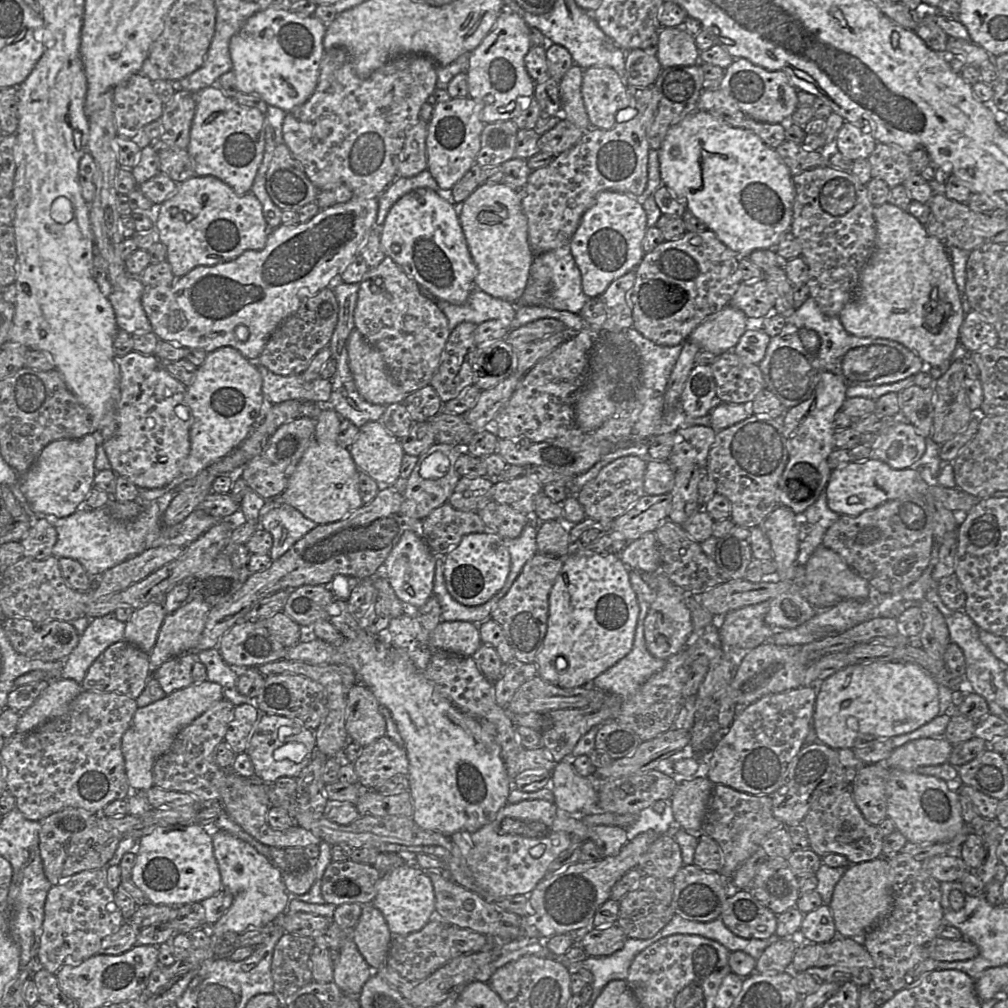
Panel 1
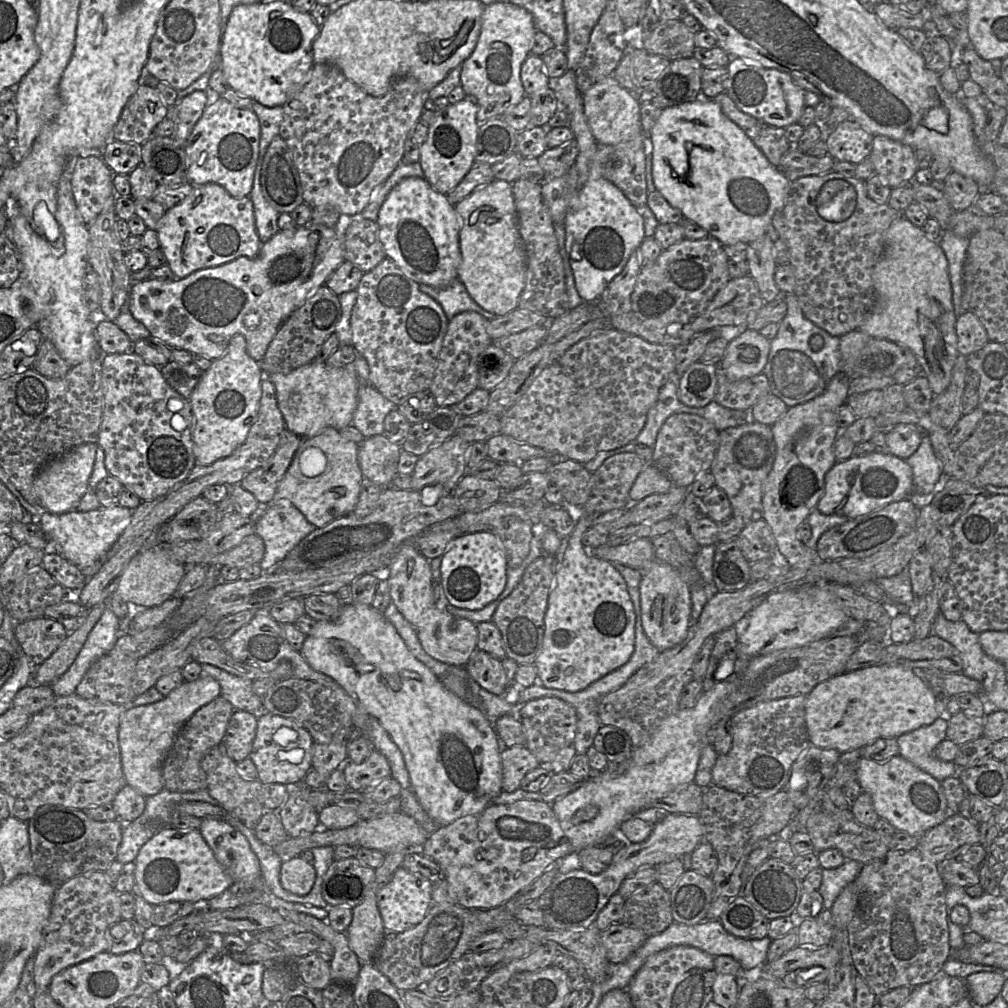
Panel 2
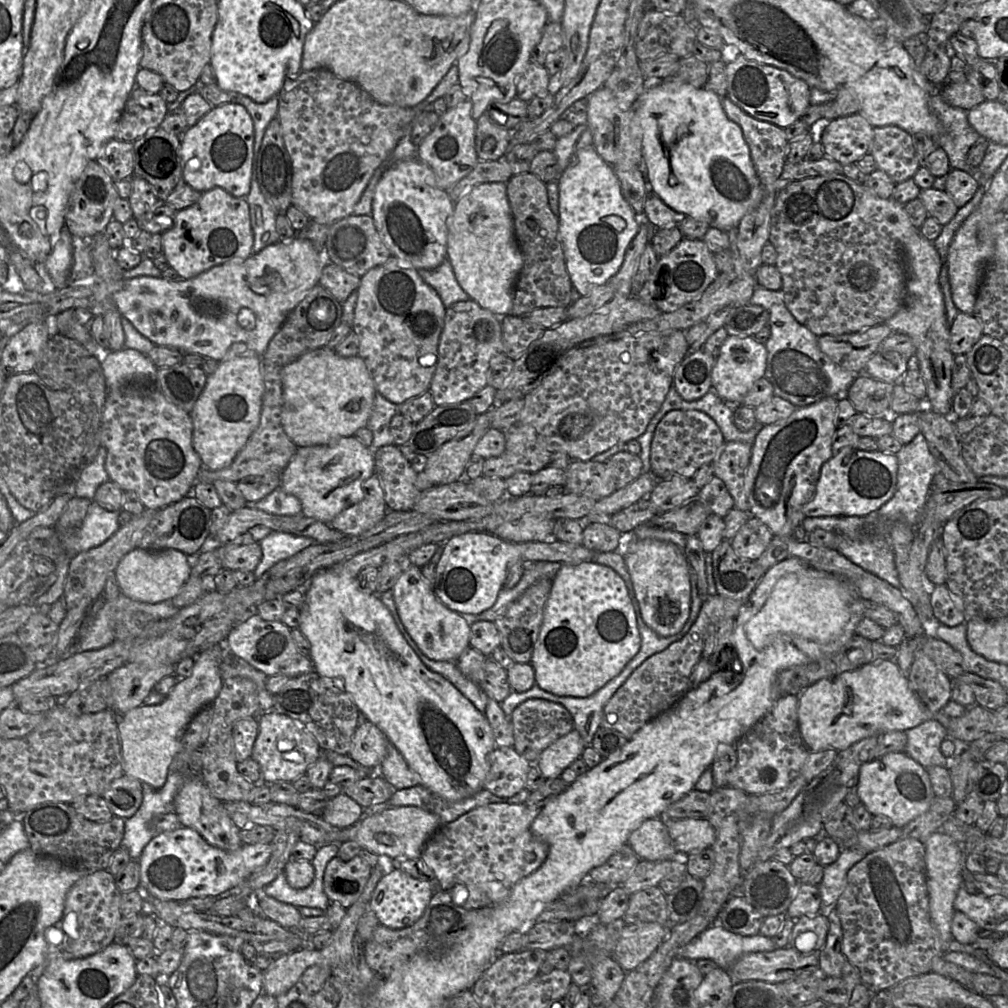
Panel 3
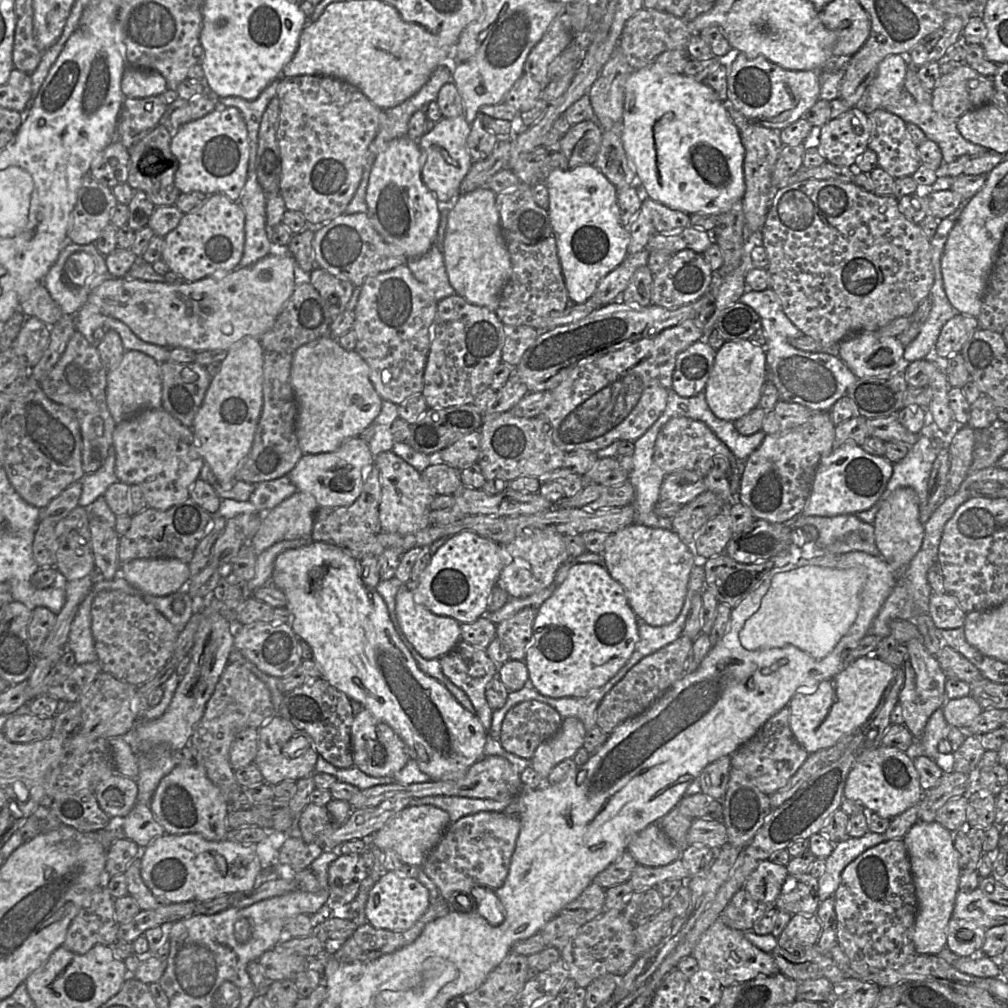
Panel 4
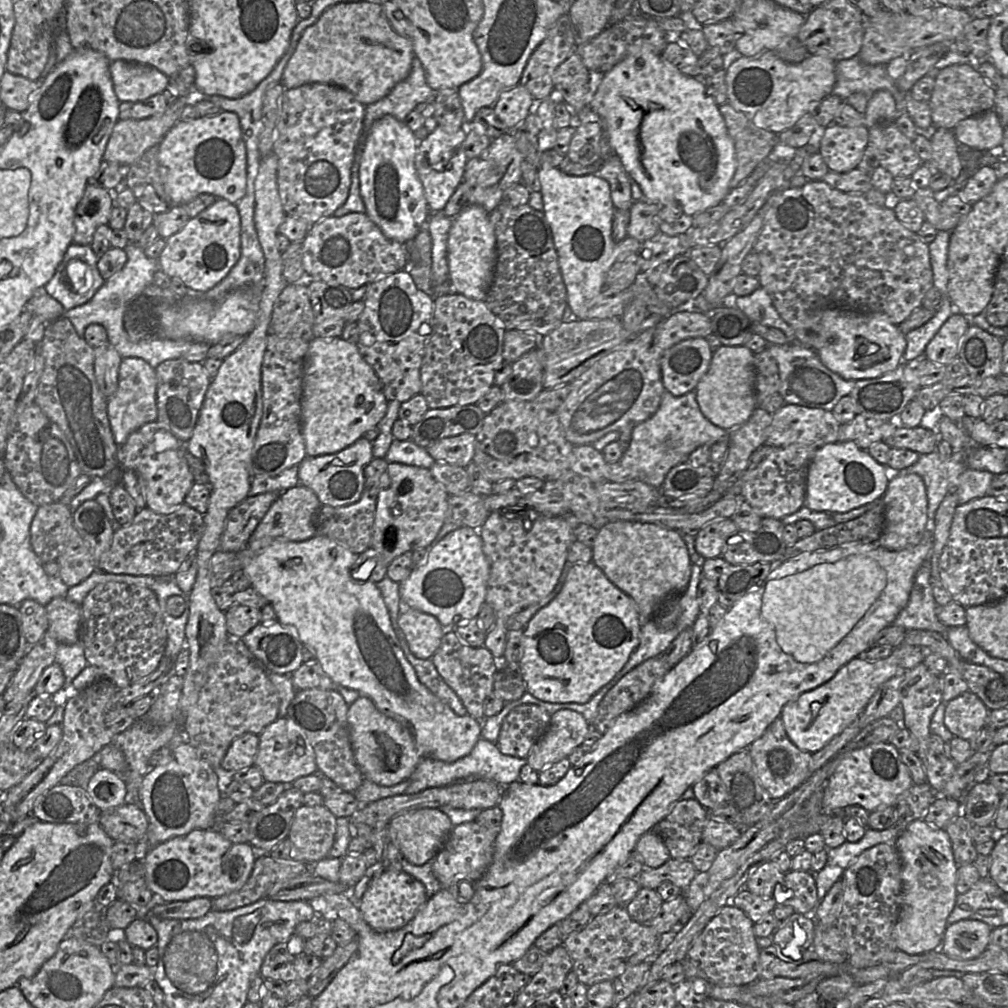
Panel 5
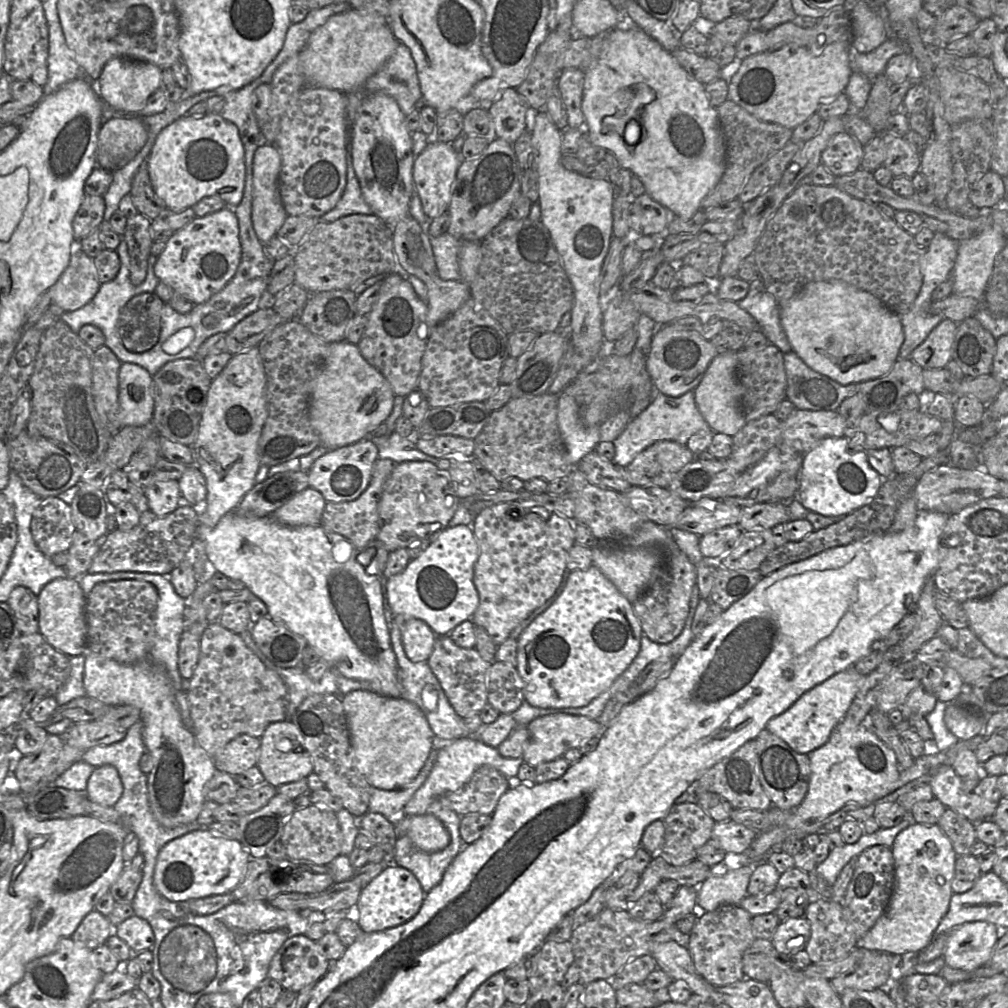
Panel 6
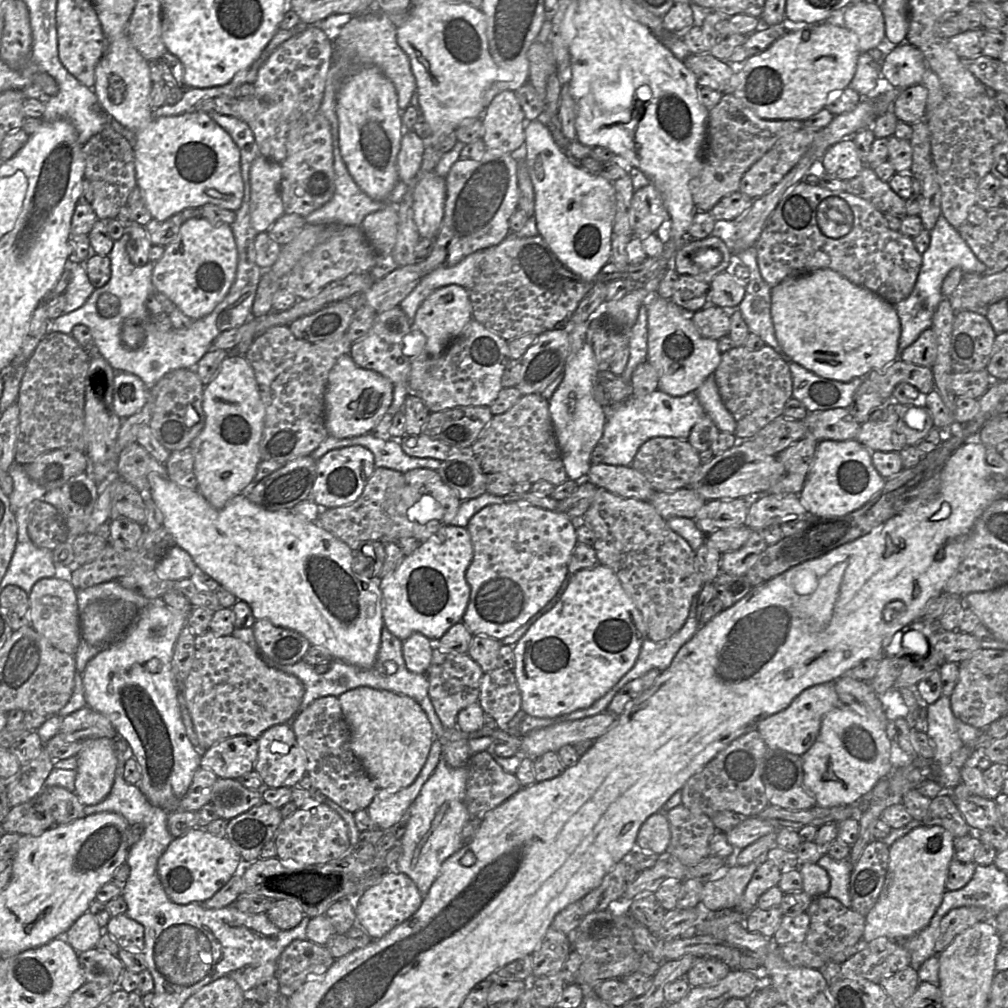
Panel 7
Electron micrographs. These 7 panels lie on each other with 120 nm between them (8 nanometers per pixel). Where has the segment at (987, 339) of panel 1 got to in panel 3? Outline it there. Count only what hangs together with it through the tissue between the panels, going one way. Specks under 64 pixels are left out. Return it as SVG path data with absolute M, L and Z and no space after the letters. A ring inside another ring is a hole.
M958 312L950 326L950 350L954 356L965 355L982 337L981 323L973 314Z

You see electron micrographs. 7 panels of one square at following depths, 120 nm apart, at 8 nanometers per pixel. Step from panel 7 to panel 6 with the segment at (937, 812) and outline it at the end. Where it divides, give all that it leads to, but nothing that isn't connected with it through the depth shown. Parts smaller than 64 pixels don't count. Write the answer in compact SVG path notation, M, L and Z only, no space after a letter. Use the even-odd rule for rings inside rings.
M946 808L936 824L949 838L957 856L970 855L975 842L975 823L950 808Z

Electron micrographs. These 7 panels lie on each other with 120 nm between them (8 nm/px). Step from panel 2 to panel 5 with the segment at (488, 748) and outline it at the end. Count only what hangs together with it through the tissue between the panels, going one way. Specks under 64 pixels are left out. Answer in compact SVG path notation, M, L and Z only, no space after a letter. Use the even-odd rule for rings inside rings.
M316 534L312 538L300 542L275 540L268 547L259 551L242 568L242 570L249 578L251 587L269 601L269 604L273 607L277 615L278 622L283 625L293 627L297 631L298 637L302 644L314 649L315 658L320 662L324 672L330 677L336 686L346 687L358 691L360 695L370 698L382 713L404 725L412 734L416 747L422 757L429 756L449 763L465 757L472 751L477 741L481 738L482 721L476 720L468 714L465 716L457 715L447 703L438 698L419 681L413 666L405 657L405 654L397 639L390 619L389 611L377 584L368 580L359 581L352 577L352 572L354 569L353 566L358 555L359 554L355 554L347 547L333 539Z

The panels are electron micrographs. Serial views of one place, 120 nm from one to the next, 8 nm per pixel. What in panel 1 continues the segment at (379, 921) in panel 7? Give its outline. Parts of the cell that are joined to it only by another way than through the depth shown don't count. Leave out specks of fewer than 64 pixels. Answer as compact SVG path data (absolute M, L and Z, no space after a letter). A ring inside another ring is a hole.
M401 865L382 873L372 904L383 914L393 936L407 935L421 930L436 917L435 891L427 873L416 865Z

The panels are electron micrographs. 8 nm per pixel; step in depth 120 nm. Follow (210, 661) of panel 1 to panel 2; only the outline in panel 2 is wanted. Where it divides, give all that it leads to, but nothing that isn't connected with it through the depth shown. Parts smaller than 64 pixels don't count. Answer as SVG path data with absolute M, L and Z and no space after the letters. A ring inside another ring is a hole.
M201 664L204 675L213 677L221 687L221 696L231 703L235 710L253 713L258 719L270 713L263 707L262 699L252 689L253 680L228 673L210 664Z

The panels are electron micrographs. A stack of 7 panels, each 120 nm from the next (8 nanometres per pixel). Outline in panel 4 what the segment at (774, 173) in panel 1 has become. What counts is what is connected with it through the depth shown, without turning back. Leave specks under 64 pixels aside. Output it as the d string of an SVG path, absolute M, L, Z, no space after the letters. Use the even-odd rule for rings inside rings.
M655 62L638 70L633 70L628 77L625 86L625 100L623 118L621 122L621 140L625 153L632 164L639 182L644 186L648 196L671 209L685 212L689 215L695 213L711 214L718 216L728 211L733 204L741 201L745 192L743 174L743 162L745 148L741 142L740 131L731 120L725 103L705 82L698 82L685 74L677 74L666 71Z

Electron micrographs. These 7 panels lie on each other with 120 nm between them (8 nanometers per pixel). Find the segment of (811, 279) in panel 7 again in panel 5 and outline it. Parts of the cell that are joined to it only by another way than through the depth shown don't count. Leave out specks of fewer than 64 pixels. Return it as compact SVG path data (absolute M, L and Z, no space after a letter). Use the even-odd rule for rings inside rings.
M830 307L812 316L811 328L822 337L822 347L816 351L821 362L845 380L877 378L903 361L905 335L883 314Z

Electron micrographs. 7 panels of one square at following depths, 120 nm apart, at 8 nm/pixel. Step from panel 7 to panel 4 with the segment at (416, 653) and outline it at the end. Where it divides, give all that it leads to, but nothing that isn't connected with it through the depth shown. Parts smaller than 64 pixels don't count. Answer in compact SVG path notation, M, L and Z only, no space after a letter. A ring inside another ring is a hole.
M413 583L400 586L396 596L396 616L406 638L425 659L440 659L461 641L461 624L451 617L435 615L417 602Z

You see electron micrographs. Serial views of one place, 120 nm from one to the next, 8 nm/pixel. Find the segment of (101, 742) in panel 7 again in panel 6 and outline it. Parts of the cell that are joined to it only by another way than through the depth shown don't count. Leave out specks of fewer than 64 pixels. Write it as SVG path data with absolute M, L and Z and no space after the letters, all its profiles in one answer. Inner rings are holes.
M111 765L95 767L91 773L85 794L101 806L113 807L120 799L123 785L117 769Z

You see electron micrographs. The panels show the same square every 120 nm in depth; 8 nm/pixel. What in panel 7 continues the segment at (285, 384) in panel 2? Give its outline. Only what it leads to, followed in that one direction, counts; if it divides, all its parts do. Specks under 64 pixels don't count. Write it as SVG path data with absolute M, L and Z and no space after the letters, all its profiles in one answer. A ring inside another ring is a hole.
M342 355L328 376L324 396L325 427L329 436L352 438L371 433L393 401L394 384L373 370L360 368L351 355Z

